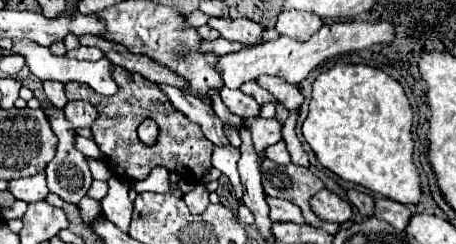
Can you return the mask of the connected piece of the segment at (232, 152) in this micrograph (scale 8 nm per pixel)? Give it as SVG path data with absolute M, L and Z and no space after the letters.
M227 145L227 147L213 147L213 167L219 169L223 175L229 177L233 189L235 189L235 195L239 201L243 201L243 187L241 187L241 181L239 181L239 173L237 173L237 161L239 161L239 149L235 149L233 145Z

